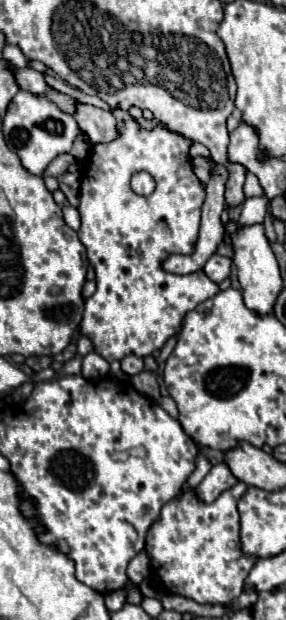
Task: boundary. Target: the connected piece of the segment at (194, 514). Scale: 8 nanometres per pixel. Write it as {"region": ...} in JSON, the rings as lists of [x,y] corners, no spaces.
{"region":[[[238,482],[226,492],[222,492],[212,504],[202,504],[194,496],[194,492],[186,492],[162,508],[160,518],[148,530],[146,552],[152,558],[152,576],[160,582],[160,586],[166,592],[180,594],[198,604],[226,604],[240,596],[244,580],[252,570],[252,564],[256,562],[256,558],[246,558],[240,552],[240,534],[238,534],[240,518],[238,518],[236,504],[240,496],[246,492],[246,488],[248,486],[244,482]]]}

